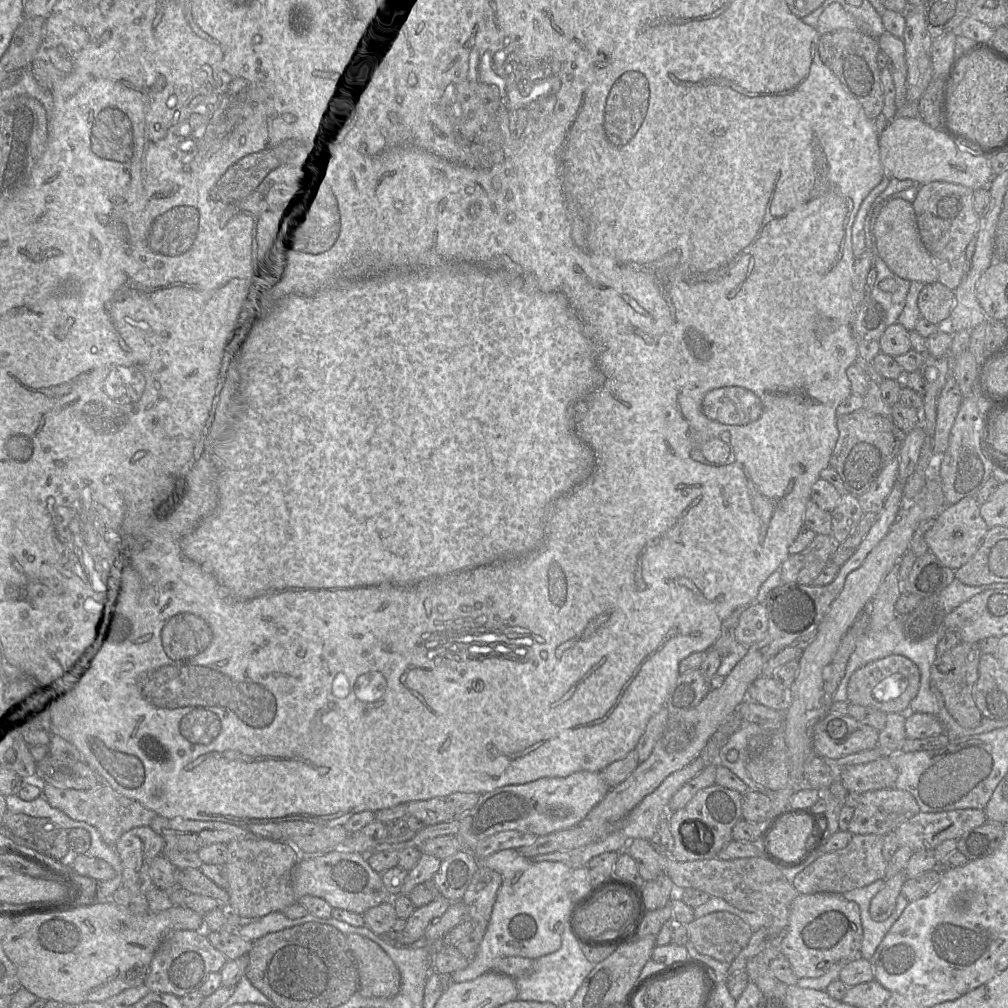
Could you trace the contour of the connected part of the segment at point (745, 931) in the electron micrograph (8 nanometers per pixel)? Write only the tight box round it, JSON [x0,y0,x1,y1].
[687,911,753,963]

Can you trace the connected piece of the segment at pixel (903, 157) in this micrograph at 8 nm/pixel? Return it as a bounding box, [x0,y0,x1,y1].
[879,116,995,192]

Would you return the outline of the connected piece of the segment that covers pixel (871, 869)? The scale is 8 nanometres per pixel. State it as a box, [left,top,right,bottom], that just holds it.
[792,835,888,894]

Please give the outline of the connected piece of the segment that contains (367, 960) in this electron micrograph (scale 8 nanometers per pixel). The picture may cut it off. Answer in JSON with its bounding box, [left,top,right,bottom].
[346,934,401,998]

